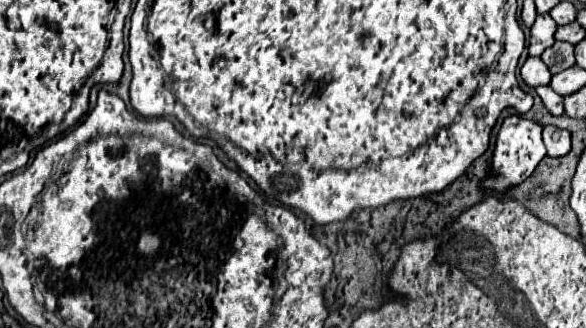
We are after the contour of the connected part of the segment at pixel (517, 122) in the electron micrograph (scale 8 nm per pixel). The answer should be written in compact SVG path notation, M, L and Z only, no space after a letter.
M506 117L502 123L502 129L498 133L494 157L492 157L492 169L494 177L486 177L482 181L482 187L492 189L492 191L506 191L512 185L522 183L532 175L532 171L538 167L538 163L546 157L546 147L542 141L542 127L536 121L528 121L524 117Z

